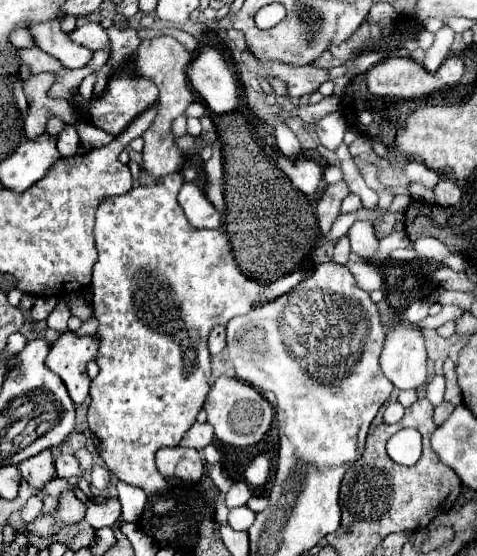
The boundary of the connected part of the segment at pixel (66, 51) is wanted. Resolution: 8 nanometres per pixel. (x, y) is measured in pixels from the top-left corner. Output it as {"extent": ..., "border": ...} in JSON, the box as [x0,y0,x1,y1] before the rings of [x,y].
{"extent":[28,20,92,68],"border":[[[46,20],[44,24],[32,24],[28,28],[34,44],[62,62],[64,68],[82,68],[92,58],[92,50],[72,42],[68,34],[60,30],[60,20]]]}

